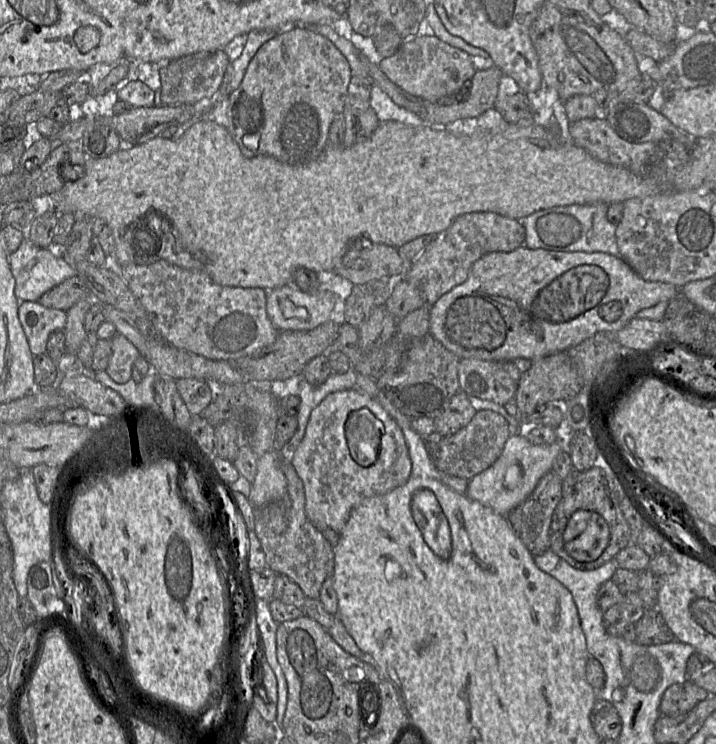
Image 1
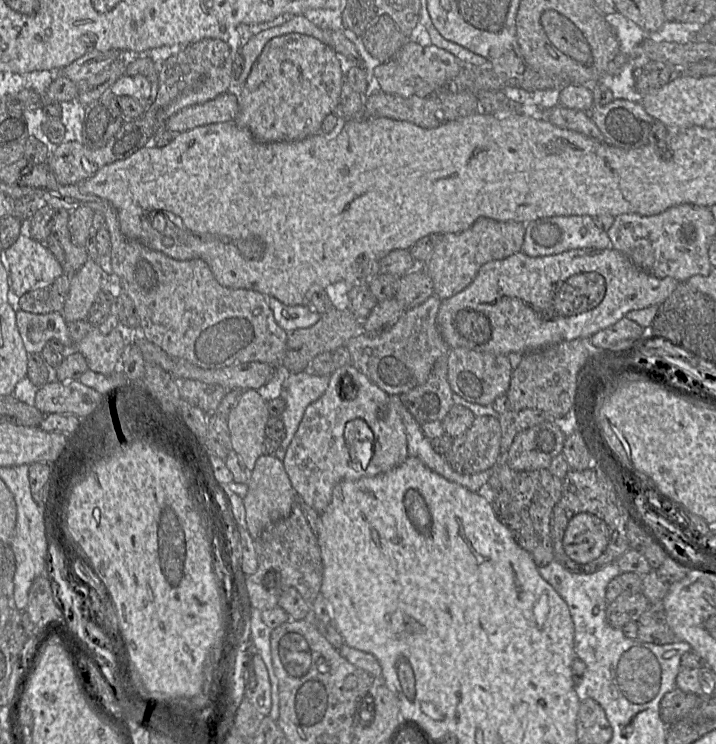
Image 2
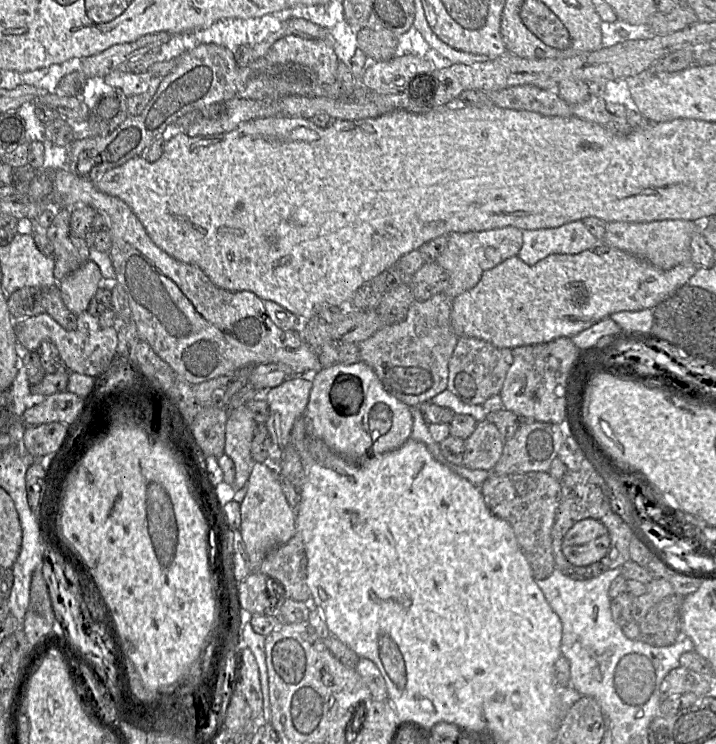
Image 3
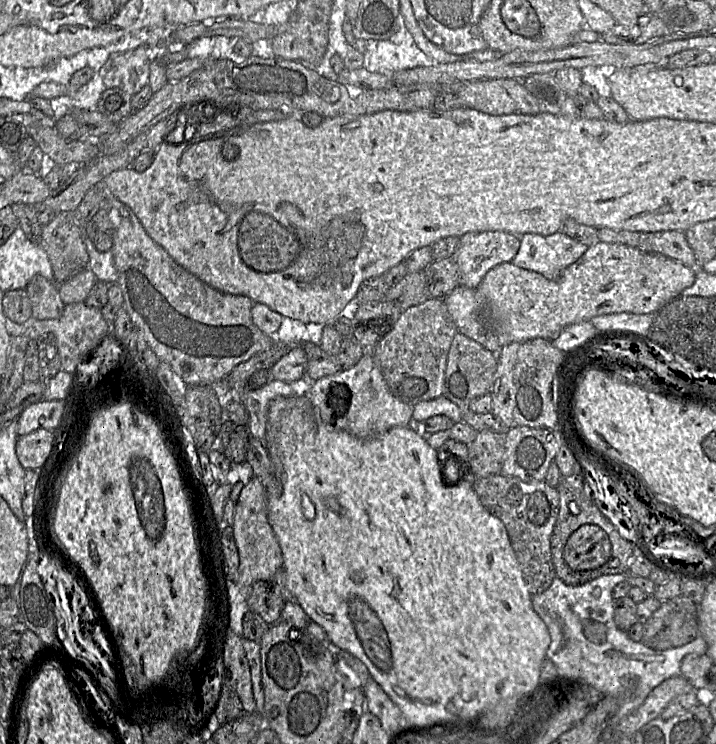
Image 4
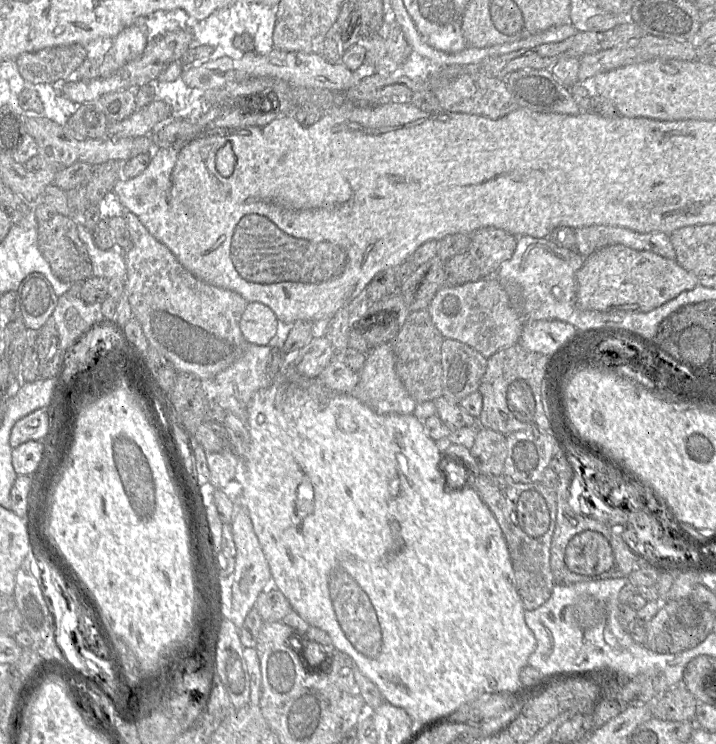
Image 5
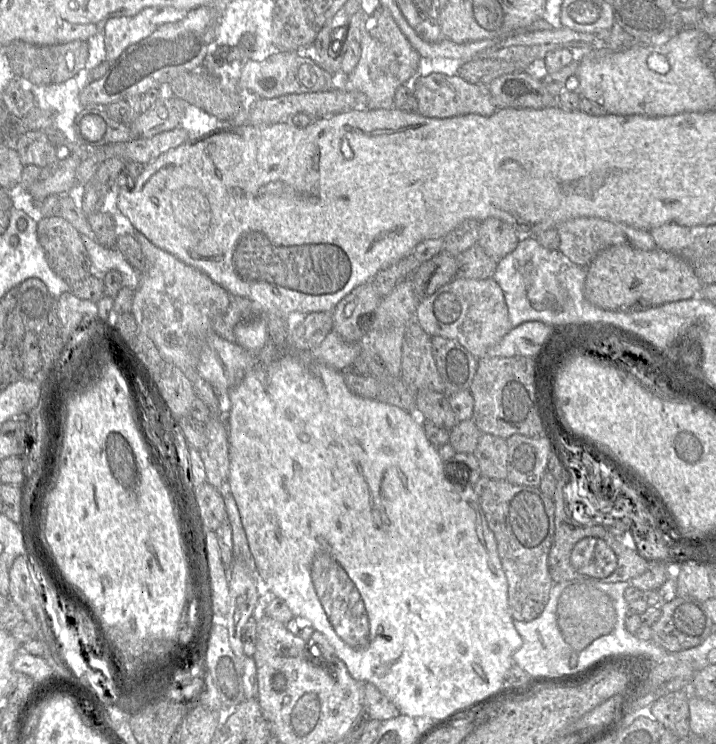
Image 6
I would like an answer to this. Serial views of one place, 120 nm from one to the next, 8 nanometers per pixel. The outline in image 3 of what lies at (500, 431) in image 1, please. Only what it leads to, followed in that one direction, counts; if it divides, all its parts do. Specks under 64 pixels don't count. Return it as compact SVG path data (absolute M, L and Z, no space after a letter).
M477 422L472 435L464 441L462 465L471 470L492 471L499 461L505 442L498 428L488 422Z

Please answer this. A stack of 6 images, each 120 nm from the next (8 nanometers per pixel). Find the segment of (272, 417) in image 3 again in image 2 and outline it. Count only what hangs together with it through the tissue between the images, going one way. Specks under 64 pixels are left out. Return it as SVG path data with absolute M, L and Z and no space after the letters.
M309 369L287 374L281 381L280 397L285 400L286 406L279 416L285 426L285 437L274 453L279 460L284 460L307 406L324 394L329 378L330 375L315 375Z

